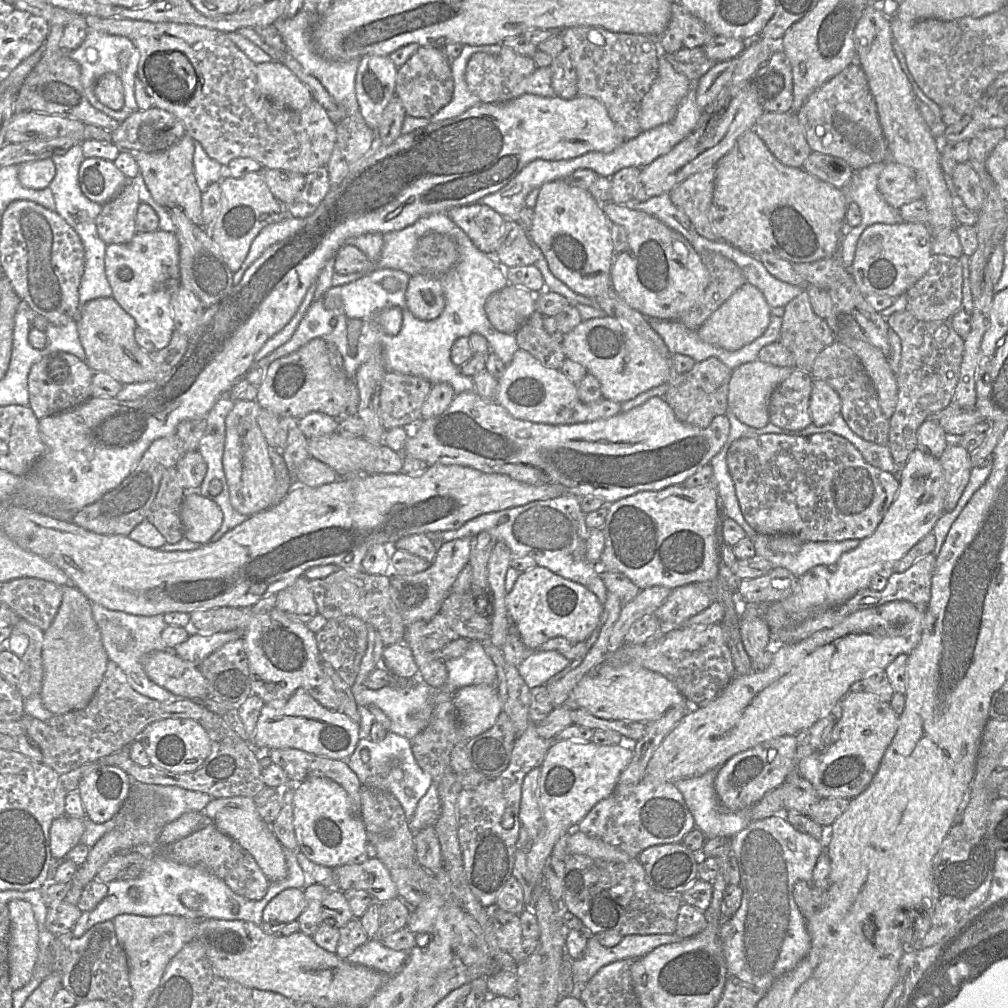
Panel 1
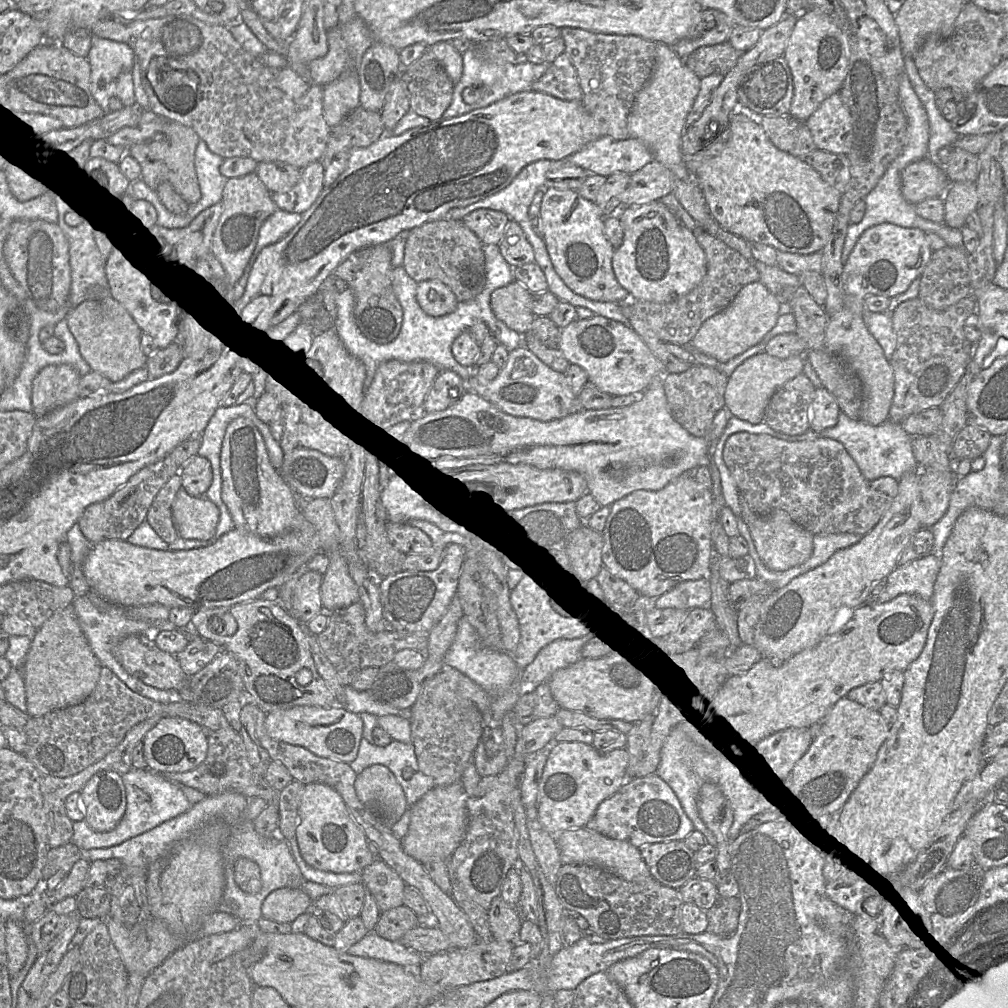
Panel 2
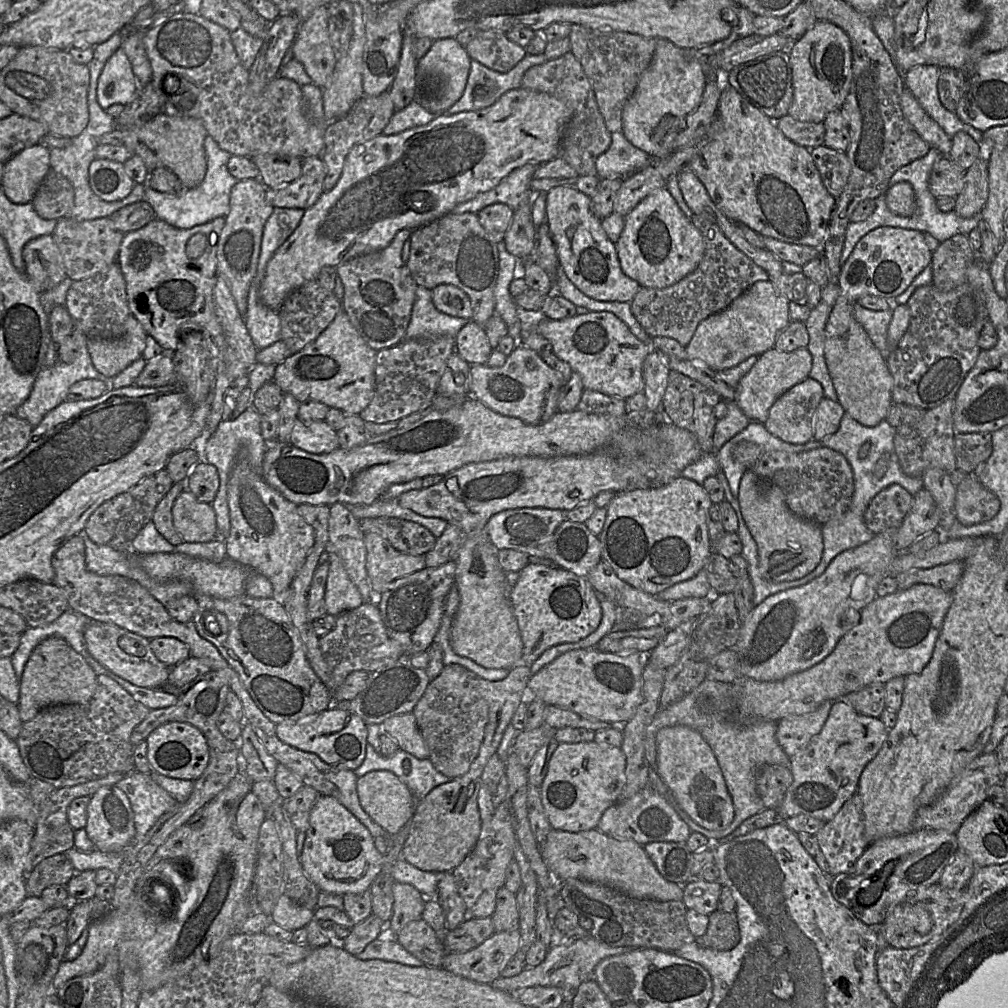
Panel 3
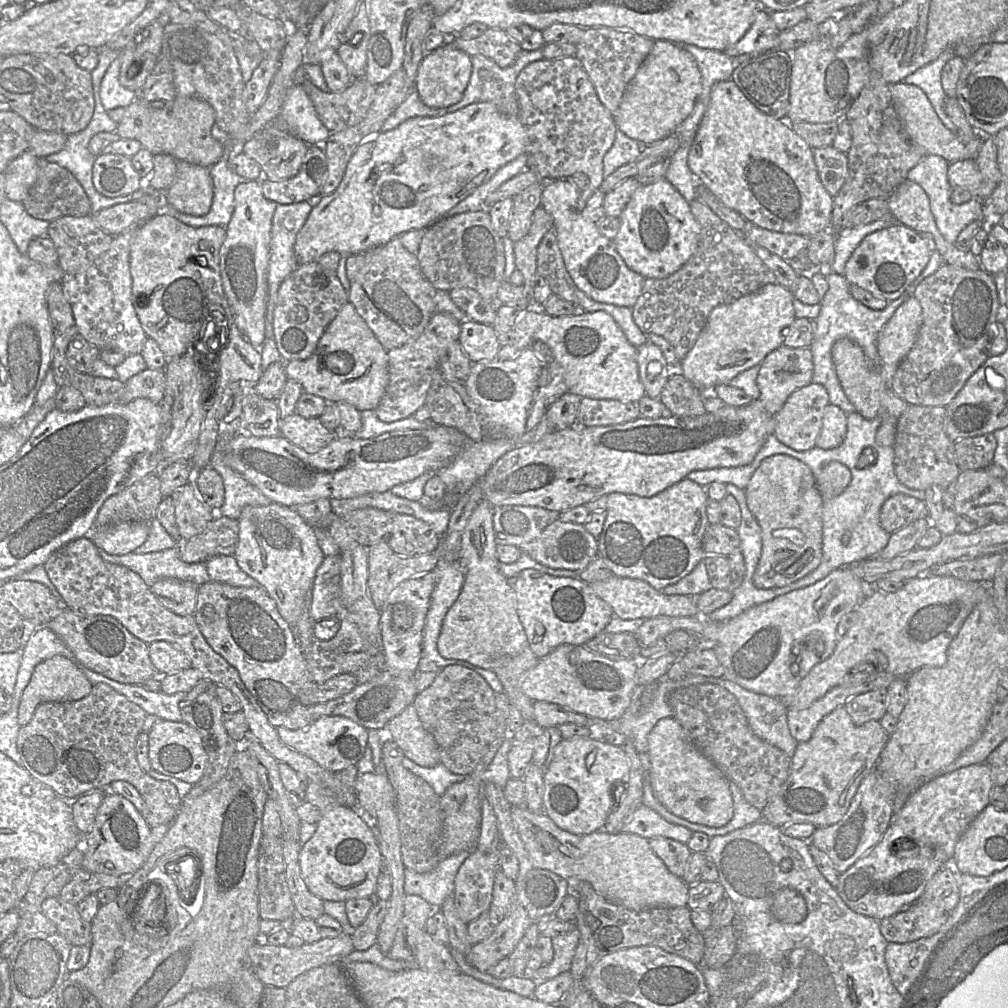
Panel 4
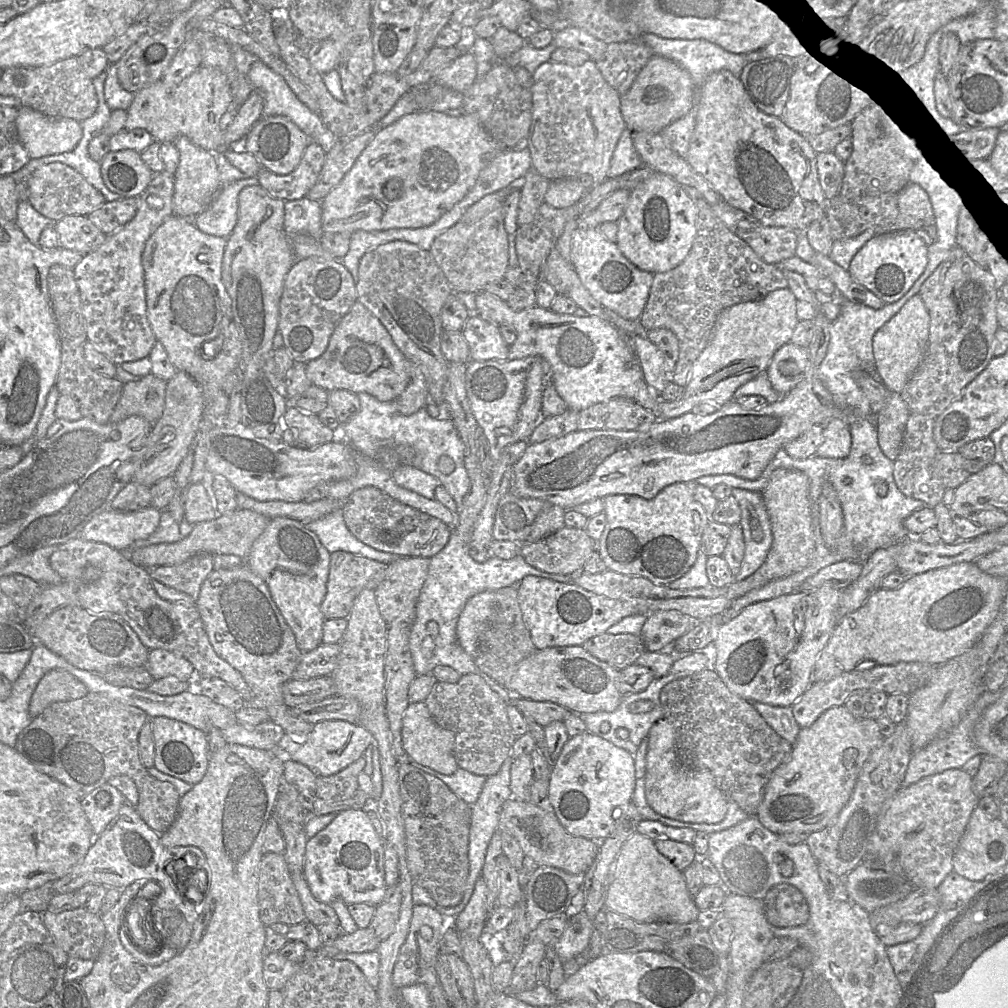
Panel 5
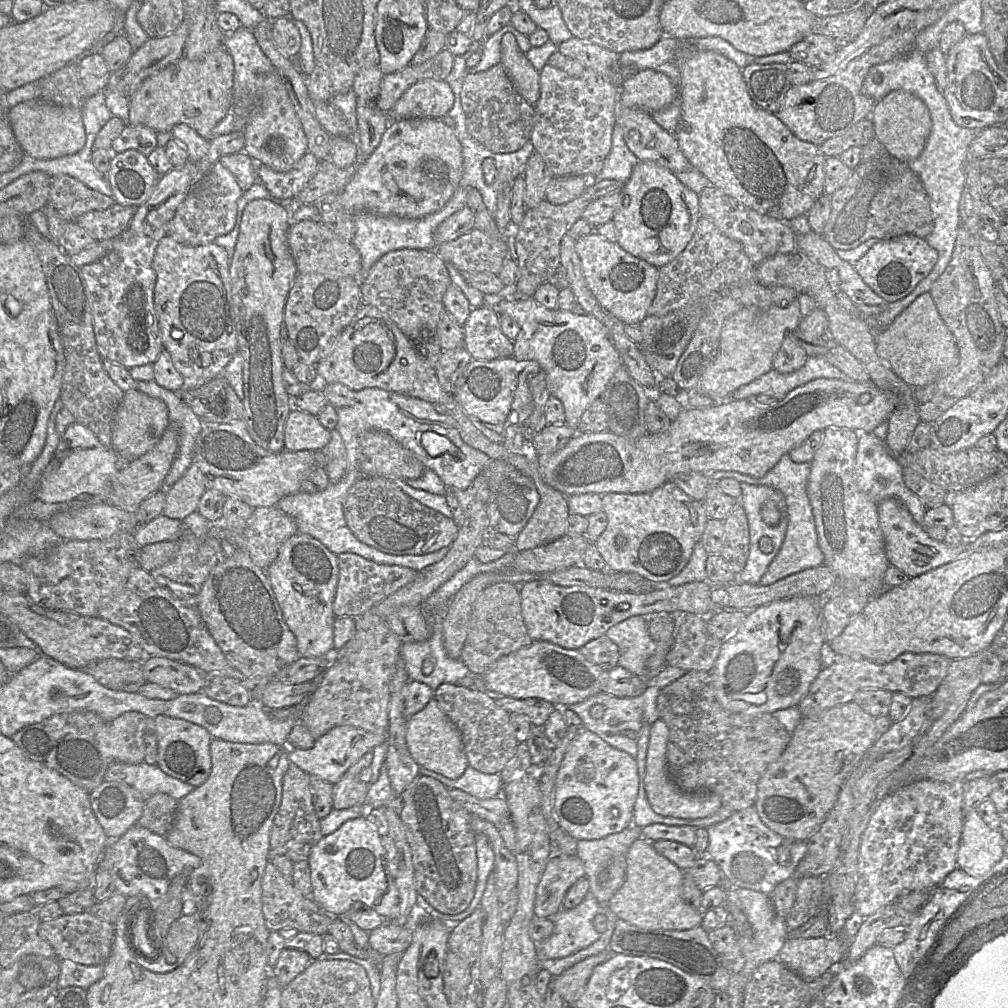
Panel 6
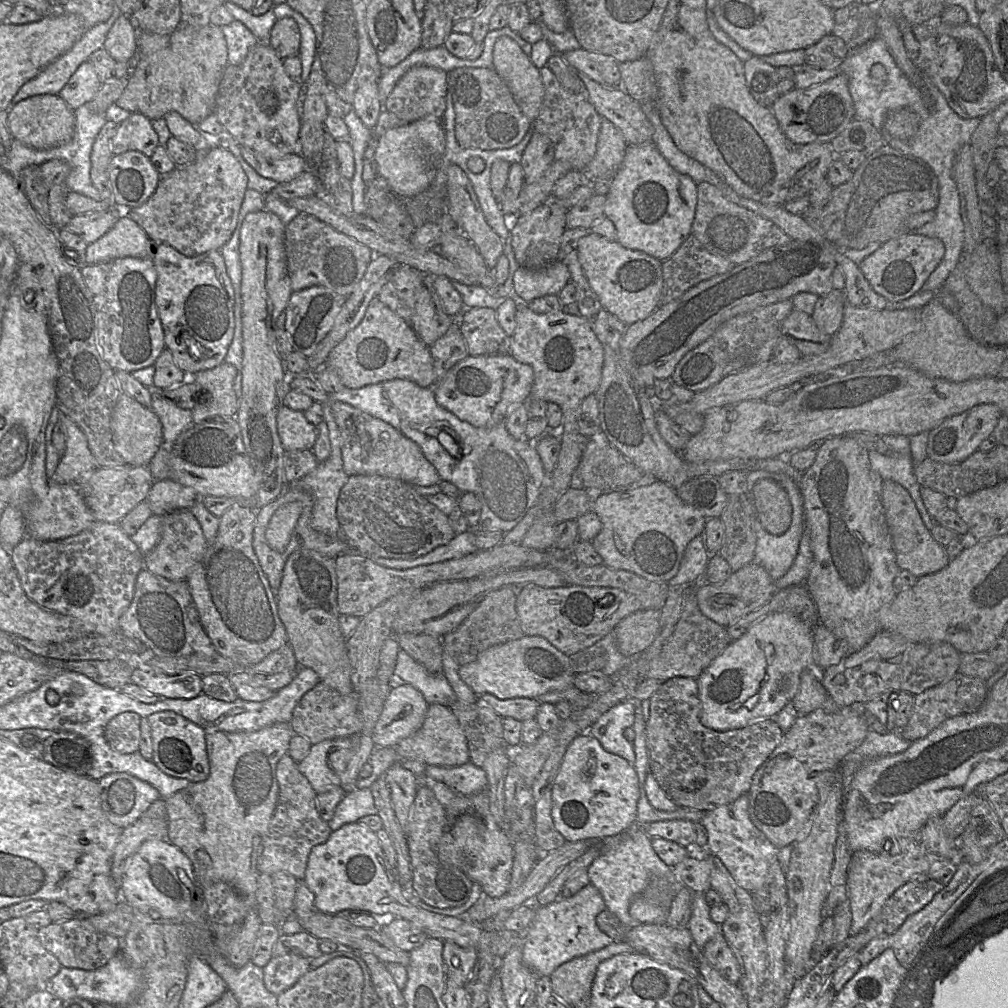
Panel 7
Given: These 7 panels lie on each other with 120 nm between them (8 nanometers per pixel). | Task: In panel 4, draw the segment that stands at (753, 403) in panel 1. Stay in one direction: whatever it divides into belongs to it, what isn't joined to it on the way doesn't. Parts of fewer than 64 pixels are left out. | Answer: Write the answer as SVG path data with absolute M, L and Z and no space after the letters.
M782 345L770 352L760 365L756 379L760 391L758 400L770 415L775 415L783 407L792 392L812 382L813 360L810 348L790 348Z

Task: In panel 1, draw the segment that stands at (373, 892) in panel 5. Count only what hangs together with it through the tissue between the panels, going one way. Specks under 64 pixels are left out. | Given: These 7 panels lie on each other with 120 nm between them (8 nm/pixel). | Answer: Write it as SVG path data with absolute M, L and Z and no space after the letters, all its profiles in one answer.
M311 778L295 786L293 825L300 851L316 864L335 868L369 859L361 815L353 811L346 791L328 778Z

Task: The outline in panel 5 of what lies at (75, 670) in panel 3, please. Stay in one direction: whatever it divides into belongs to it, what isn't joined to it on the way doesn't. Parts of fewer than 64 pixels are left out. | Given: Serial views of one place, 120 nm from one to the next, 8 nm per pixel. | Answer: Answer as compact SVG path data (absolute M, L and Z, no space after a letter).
M53 669L38 682L30 699L29 715L35 718L51 703L79 699L88 692L86 686L71 673Z

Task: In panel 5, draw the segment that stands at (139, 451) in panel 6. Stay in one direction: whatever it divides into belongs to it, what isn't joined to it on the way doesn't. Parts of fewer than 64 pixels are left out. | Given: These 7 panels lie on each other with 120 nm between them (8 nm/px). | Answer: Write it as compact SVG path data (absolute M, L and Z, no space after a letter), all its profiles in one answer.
M151 373L125 383L110 422L117 423L137 415L154 424L164 410L166 386L167 381Z

